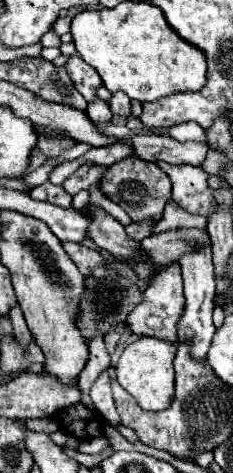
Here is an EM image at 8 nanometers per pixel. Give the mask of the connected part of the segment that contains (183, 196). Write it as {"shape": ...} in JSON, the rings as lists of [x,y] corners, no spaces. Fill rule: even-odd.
{"shape":[[[157,162],[173,182],[173,202],[191,214],[207,216],[213,210],[213,190],[207,186],[209,174],[199,166],[173,166]]]}

